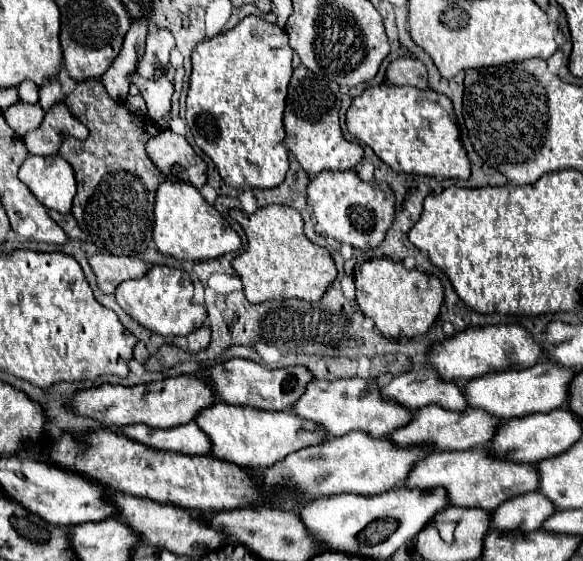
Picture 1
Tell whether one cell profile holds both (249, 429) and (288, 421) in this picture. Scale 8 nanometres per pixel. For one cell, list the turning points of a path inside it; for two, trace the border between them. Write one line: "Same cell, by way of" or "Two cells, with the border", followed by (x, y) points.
Same cell, by way of (269, 425)

